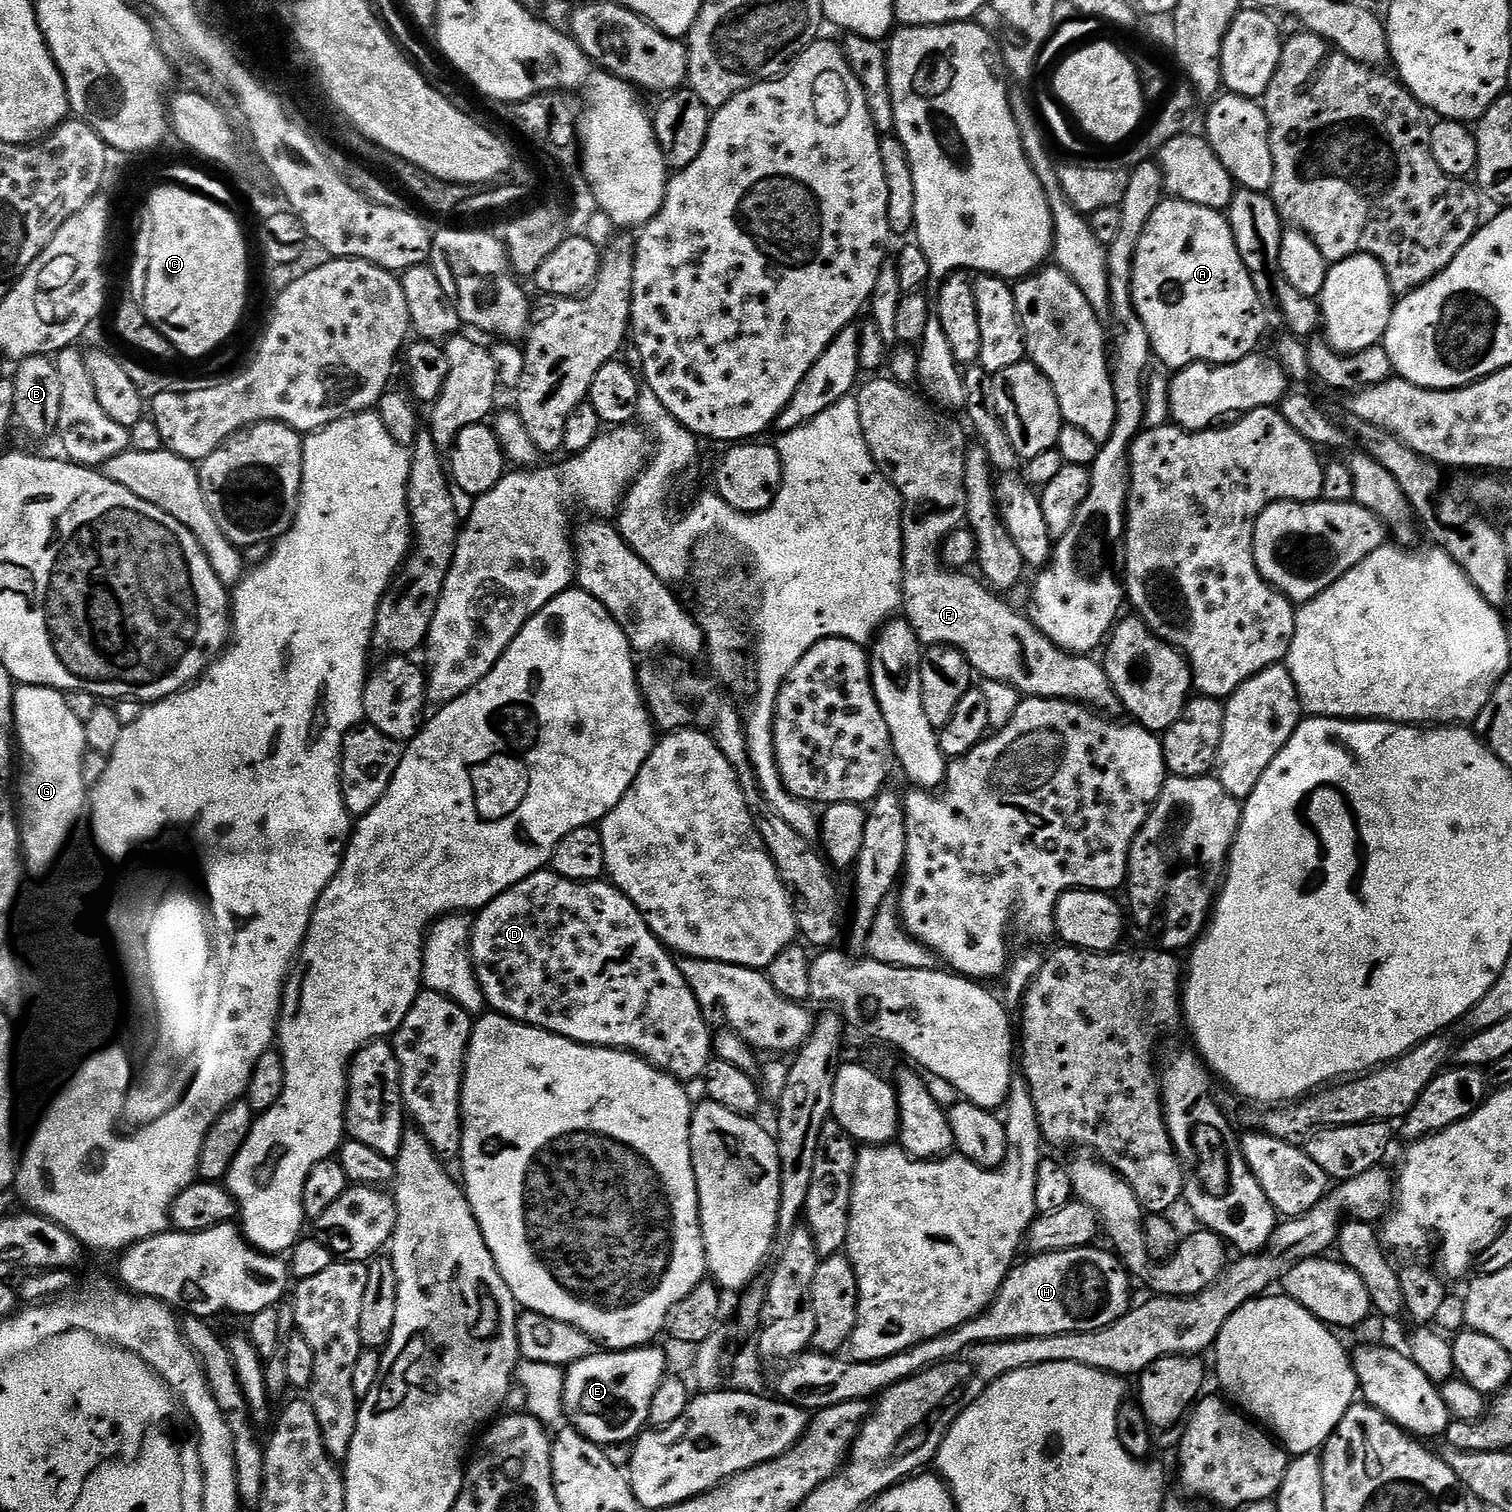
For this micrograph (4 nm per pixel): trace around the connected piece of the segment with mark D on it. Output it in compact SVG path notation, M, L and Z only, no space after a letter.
M541 870L532 876L527 876L510 890L494 898L486 907L479 909L477 920L472 924L472 937L468 949L472 955L472 969L476 971L476 980L484 995L485 1005L493 1013L508 1016L519 1024L529 1024L555 1036L573 1040L576 1044L590 1044L594 1048L619 1048L622 1052L630 1052L647 1060L659 1068L661 1072L676 1077L681 1082L699 1081L703 1077L706 1066L714 1059L714 1032L708 1029L706 1014L700 1008L698 998L694 998L694 990L686 986L686 978L682 978L680 965L674 959L673 953L660 943L660 939L648 928L644 916L620 893L615 884L599 880L567 880L551 870Z

